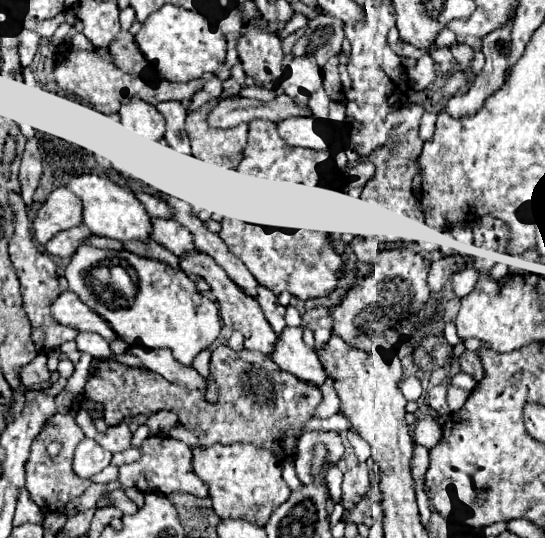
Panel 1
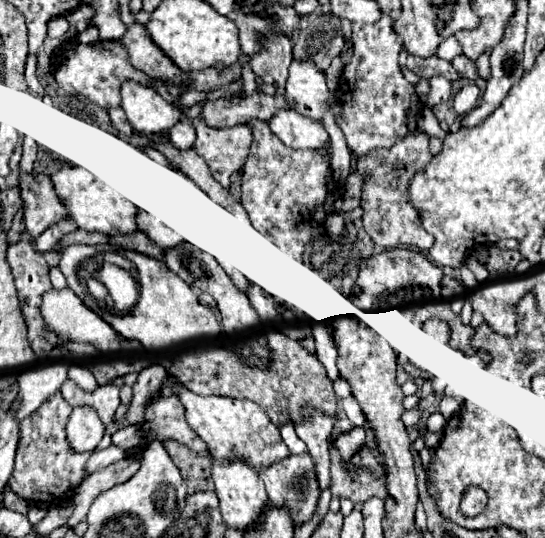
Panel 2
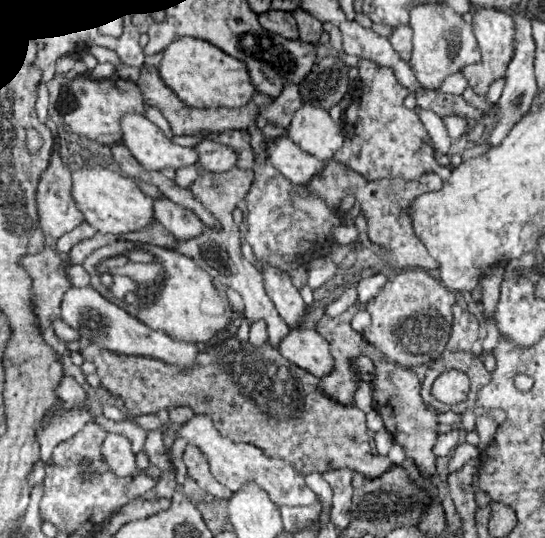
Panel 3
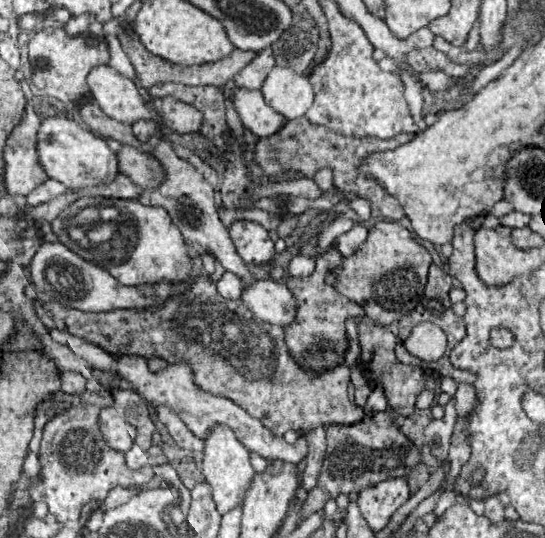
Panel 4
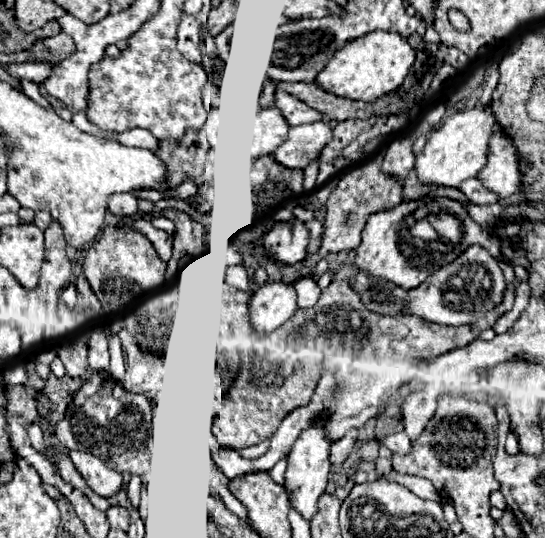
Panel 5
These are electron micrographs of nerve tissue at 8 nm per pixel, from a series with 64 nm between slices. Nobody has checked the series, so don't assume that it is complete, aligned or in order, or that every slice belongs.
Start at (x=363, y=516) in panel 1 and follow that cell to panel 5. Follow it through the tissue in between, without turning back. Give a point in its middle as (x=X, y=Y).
(x=120, y=429)

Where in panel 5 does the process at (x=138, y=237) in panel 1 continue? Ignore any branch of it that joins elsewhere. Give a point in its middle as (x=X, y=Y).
(x=459, y=148)

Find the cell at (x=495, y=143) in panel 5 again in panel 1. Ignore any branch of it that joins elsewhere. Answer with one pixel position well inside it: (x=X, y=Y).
(x=63, y=211)

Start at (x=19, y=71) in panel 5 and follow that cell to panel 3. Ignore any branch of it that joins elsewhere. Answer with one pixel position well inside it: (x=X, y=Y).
(x=457, y=127)

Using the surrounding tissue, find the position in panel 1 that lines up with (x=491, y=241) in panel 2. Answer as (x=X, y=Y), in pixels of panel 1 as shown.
(x=482, y=216)

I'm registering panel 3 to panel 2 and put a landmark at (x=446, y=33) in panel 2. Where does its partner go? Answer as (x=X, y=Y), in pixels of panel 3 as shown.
(x=454, y=72)

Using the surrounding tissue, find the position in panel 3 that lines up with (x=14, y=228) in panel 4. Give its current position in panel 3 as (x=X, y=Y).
(x=41, y=269)

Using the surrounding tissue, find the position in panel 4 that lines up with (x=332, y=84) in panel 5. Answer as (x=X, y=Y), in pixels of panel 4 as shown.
(x=223, y=48)

